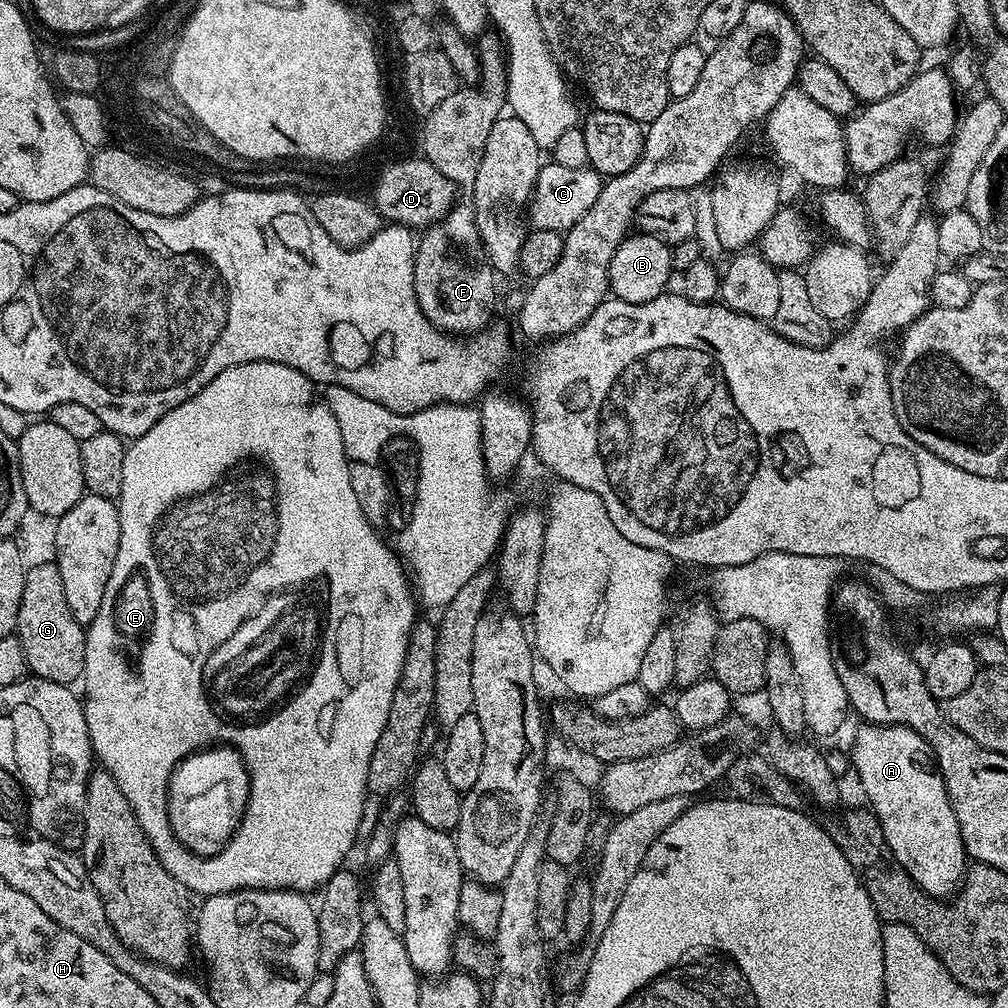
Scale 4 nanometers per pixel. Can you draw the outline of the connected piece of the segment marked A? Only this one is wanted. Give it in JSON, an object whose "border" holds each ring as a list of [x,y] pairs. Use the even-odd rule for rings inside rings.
{"border":[[[865,723],[864,728],[860,728],[856,732],[856,737],[852,740],[852,764],[856,767],[856,776],[860,779],[860,788],[864,791],[867,807],[875,812],[876,817],[880,820],[882,826],[882,834],[886,838],[886,842],[890,846],[890,850],[894,854],[894,858],[906,870],[906,874],[920,887],[923,892],[937,898],[955,897],[958,889],[961,887],[964,873],[966,871],[966,853],[964,851],[964,843],[962,842],[962,834],[958,826],[958,818],[952,809],[952,803],[948,797],[948,791],[944,785],[944,779],[939,768],[936,767],[936,758],[932,754],[932,747],[926,742],[926,738],[922,738],[922,734],[918,734],[914,730],[902,727],[900,724],[869,724]]]}

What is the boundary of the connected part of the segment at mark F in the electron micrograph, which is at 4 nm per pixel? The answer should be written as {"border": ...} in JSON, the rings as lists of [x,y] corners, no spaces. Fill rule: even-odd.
{"border":[[[460,198],[452,209],[436,224],[429,224],[419,233],[414,262],[414,294],[422,314],[445,334],[480,334],[496,312],[496,280],[488,266],[475,268],[472,264],[459,264],[452,255],[456,248],[467,244],[480,244],[476,229],[476,207],[471,199]]]}

